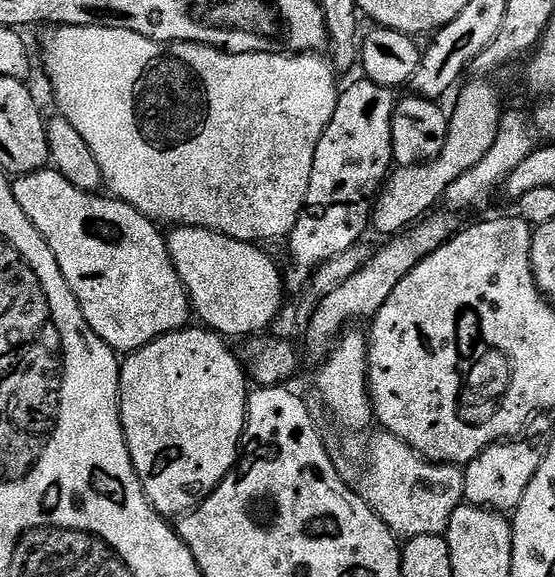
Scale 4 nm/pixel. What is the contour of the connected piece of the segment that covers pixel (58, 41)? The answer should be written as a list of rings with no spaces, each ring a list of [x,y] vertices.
[[[58,25],[42,43],[42,63],[50,78],[50,87],[58,98],[57,110],[68,120],[76,133],[88,141],[88,149],[100,165],[102,182],[111,196],[123,199],[149,219],[165,225],[206,227],[245,243],[261,244],[261,239],[285,240],[306,205],[306,194],[312,177],[312,161],[316,157],[316,145],[324,129],[336,113],[340,87],[334,84],[336,71],[318,53],[279,53],[277,51],[253,51],[233,55],[202,43],[158,43],[140,33],[132,33],[119,27],[68,27]]]

